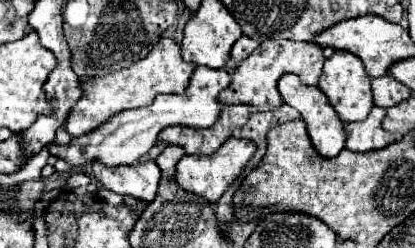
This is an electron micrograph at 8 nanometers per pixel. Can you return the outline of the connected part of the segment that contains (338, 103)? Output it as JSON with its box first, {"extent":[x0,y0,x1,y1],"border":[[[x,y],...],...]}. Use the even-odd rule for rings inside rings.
{"extent":[318,50,374,122],"border":[[[336,50],[324,64],[318,88],[328,96],[330,104],[334,106],[334,110],[338,112],[338,116],[344,122],[360,122],[370,114],[370,110],[374,106],[370,80],[372,78],[366,74],[366,68],[364,68],[364,64],[360,62],[358,56],[348,54],[344,50]]]}

